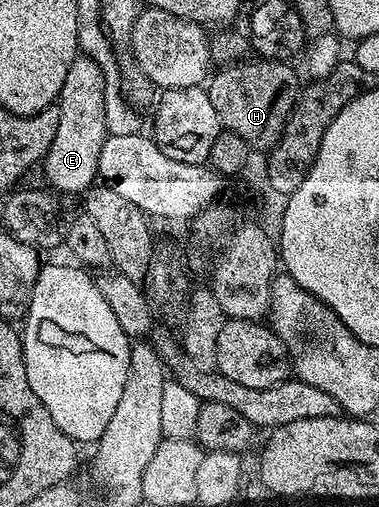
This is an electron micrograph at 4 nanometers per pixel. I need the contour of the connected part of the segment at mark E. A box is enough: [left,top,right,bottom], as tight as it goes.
[42,54,109,194]

